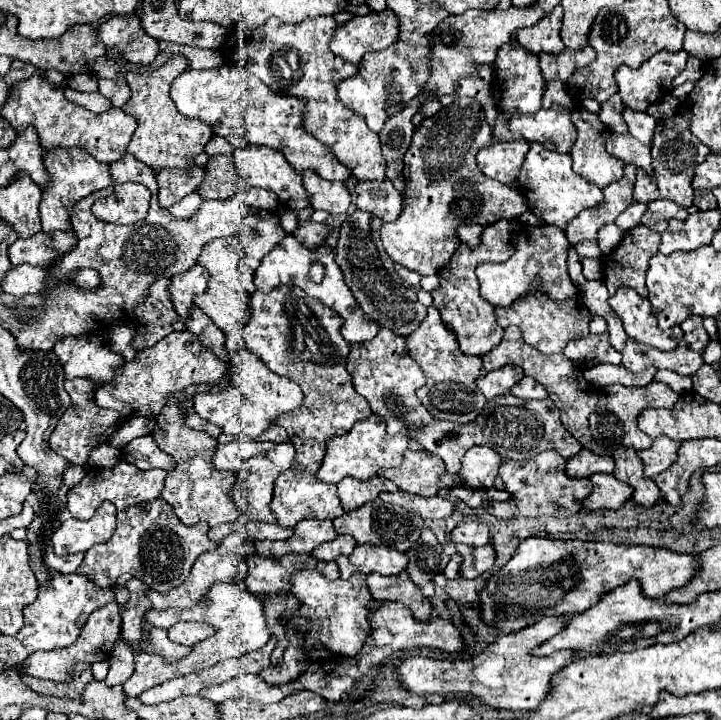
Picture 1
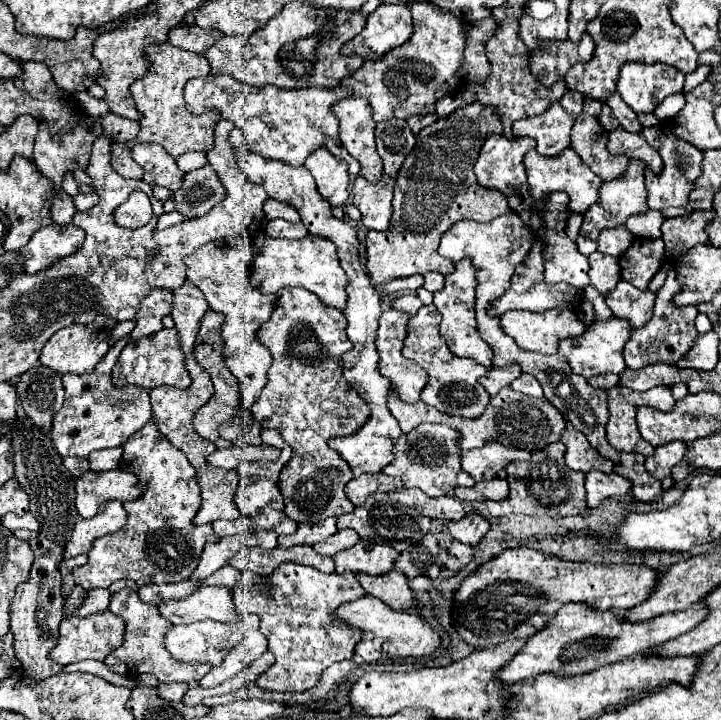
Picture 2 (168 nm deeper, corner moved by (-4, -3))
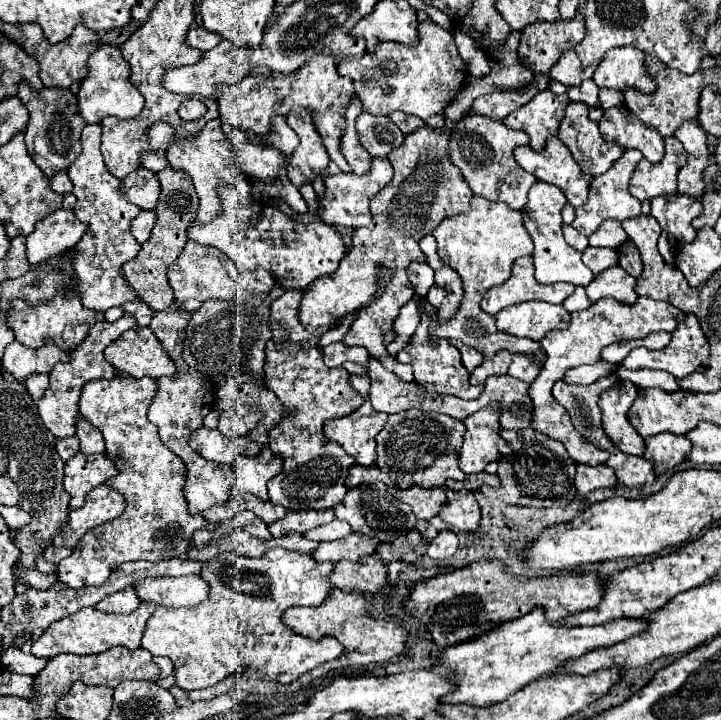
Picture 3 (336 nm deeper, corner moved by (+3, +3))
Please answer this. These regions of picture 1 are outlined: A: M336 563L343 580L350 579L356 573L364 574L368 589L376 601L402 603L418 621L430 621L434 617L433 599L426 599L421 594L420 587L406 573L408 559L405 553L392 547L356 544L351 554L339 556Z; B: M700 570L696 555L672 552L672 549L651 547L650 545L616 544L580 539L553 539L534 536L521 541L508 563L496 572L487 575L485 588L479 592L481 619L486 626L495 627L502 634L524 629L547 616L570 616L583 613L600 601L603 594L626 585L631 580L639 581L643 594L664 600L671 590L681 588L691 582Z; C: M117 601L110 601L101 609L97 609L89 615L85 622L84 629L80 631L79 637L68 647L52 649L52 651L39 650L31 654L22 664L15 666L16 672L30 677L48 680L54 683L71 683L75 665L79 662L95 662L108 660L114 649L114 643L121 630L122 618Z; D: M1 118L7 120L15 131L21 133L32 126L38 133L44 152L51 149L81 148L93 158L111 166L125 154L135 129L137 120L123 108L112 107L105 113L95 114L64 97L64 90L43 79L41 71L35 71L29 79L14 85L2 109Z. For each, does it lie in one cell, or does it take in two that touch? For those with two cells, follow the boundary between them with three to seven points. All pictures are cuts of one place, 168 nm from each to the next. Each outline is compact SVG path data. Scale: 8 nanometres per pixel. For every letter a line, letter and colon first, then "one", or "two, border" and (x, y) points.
A: two, border (405, 572), (403, 571), (398, 575), (384, 575), (372, 572), (366, 576)
B: one
C: one
D: one

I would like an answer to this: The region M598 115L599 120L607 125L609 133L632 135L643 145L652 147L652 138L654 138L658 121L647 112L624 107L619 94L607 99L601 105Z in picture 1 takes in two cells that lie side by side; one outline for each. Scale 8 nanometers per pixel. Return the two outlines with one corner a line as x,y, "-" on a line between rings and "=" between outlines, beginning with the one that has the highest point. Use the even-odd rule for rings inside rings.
619,94
612,95
607,101
601,105
598,113
599,120
604,125
607,125
609,133
617,133
623,135
630,135
628,132
627,123
623,118
623,101
=
628,108
623,110
623,118
627,123
629,134
643,145
652,147
652,138
654,138
658,121
647,112
634,111

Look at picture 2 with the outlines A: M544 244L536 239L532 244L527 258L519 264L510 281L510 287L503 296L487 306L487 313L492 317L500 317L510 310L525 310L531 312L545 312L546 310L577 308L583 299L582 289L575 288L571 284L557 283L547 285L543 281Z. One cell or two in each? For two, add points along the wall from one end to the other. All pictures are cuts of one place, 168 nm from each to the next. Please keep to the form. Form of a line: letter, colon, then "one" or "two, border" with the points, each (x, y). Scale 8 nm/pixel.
A: one

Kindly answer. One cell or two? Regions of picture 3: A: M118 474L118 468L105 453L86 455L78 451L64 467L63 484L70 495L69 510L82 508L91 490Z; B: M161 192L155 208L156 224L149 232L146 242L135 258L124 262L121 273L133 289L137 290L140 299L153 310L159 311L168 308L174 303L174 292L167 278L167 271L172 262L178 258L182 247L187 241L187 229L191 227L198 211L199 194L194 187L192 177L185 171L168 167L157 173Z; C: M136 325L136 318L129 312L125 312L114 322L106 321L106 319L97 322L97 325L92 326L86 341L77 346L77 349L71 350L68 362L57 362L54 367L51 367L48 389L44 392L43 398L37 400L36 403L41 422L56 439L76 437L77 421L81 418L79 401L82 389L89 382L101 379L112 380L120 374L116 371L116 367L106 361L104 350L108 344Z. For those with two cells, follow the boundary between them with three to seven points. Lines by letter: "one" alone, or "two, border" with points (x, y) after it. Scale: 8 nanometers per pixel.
A: one
B: one
C: one

